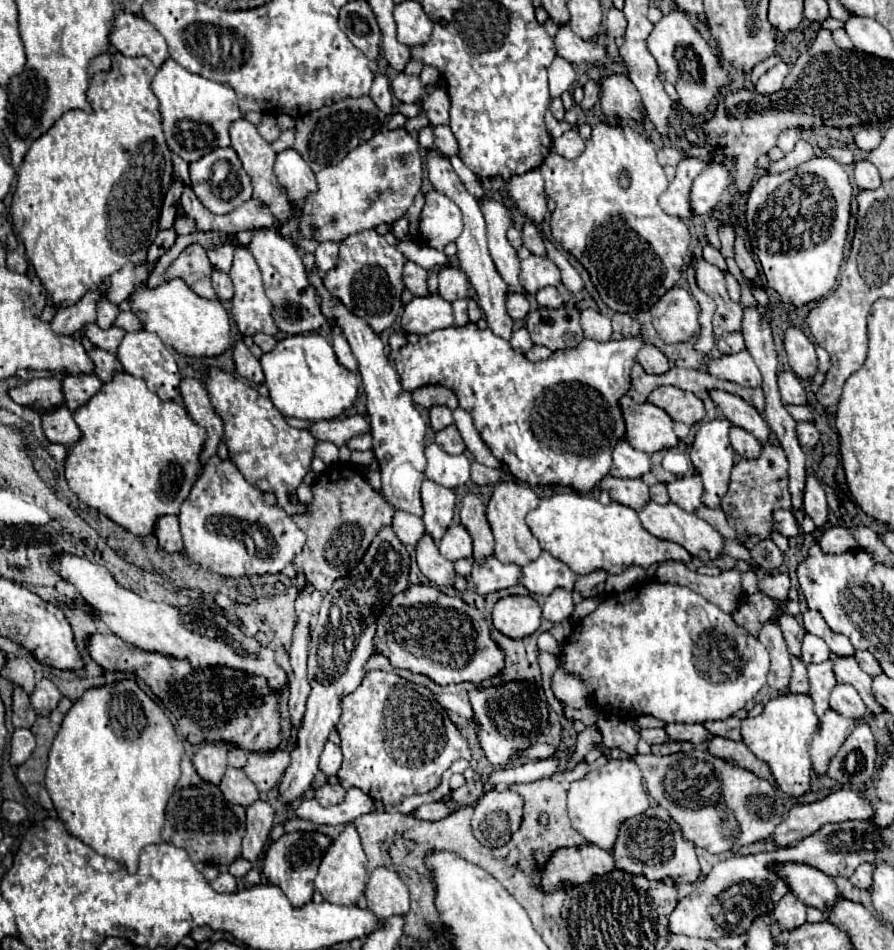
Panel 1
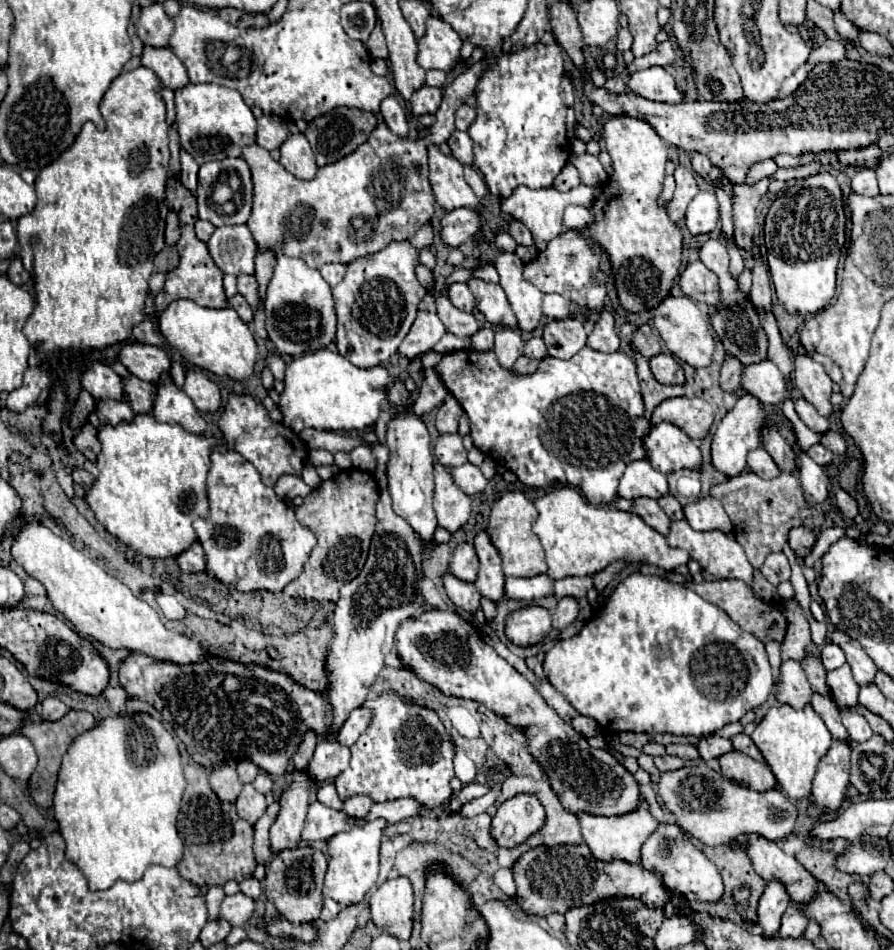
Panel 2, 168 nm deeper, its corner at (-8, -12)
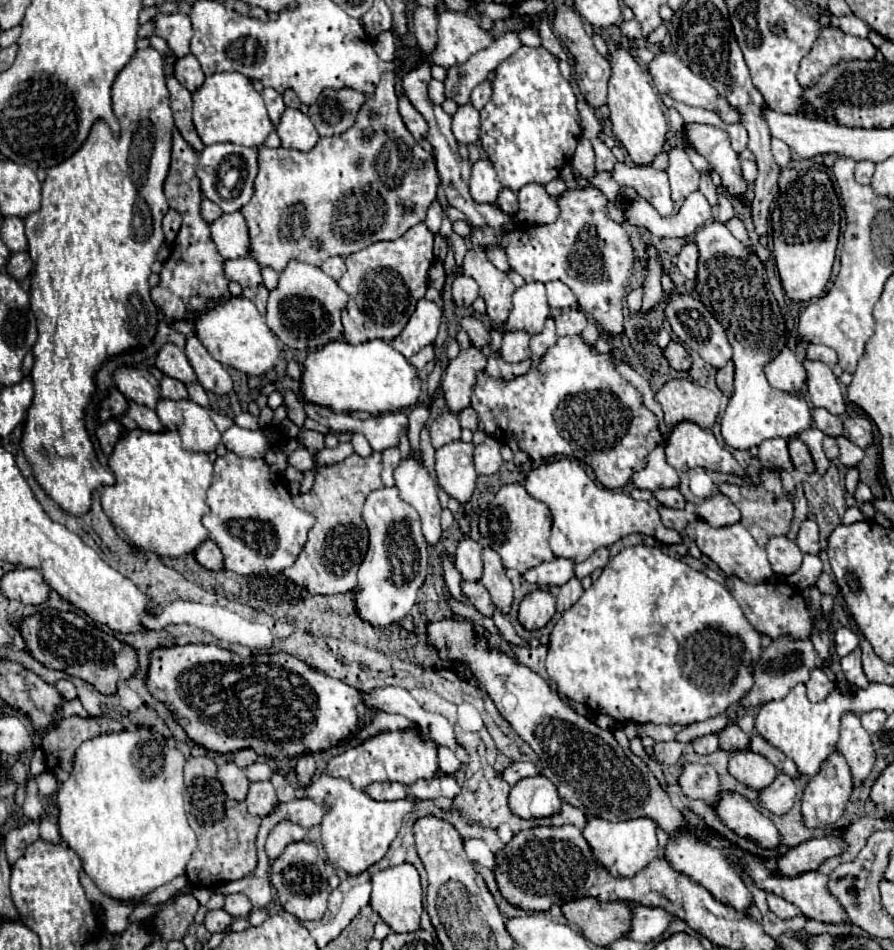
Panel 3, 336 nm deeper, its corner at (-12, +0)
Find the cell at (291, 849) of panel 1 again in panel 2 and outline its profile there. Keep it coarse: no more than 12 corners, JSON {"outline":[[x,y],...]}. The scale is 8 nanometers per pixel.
{"outline":[[287,849],[267,867],[265,895],[291,923],[323,907],[327,857]]}

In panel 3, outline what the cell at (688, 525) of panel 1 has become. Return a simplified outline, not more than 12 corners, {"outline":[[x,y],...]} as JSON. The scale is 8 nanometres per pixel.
{"outline":[[741,523],[687,535],[725,575],[745,583],[773,577],[765,549]]}

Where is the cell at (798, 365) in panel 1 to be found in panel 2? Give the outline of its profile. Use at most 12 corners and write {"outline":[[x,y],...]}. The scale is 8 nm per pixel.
{"outline":[[809,355],[795,357],[795,385],[829,417],[833,381]]}

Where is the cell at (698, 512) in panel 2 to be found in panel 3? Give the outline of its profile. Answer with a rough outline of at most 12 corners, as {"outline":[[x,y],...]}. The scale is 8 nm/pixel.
{"outline":[[715,493],[699,505],[711,527],[737,523],[741,513],[727,495]]}

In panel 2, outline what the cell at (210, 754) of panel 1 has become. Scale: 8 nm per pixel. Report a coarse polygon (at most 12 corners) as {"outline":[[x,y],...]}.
{"outline":[[233,767],[211,771],[211,789],[221,801],[235,803],[243,783]]}

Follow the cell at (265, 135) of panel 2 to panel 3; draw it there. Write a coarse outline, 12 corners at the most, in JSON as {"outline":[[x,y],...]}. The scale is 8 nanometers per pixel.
{"outline":[[263,89],[263,101],[273,125],[285,111],[283,97],[273,89]]}

